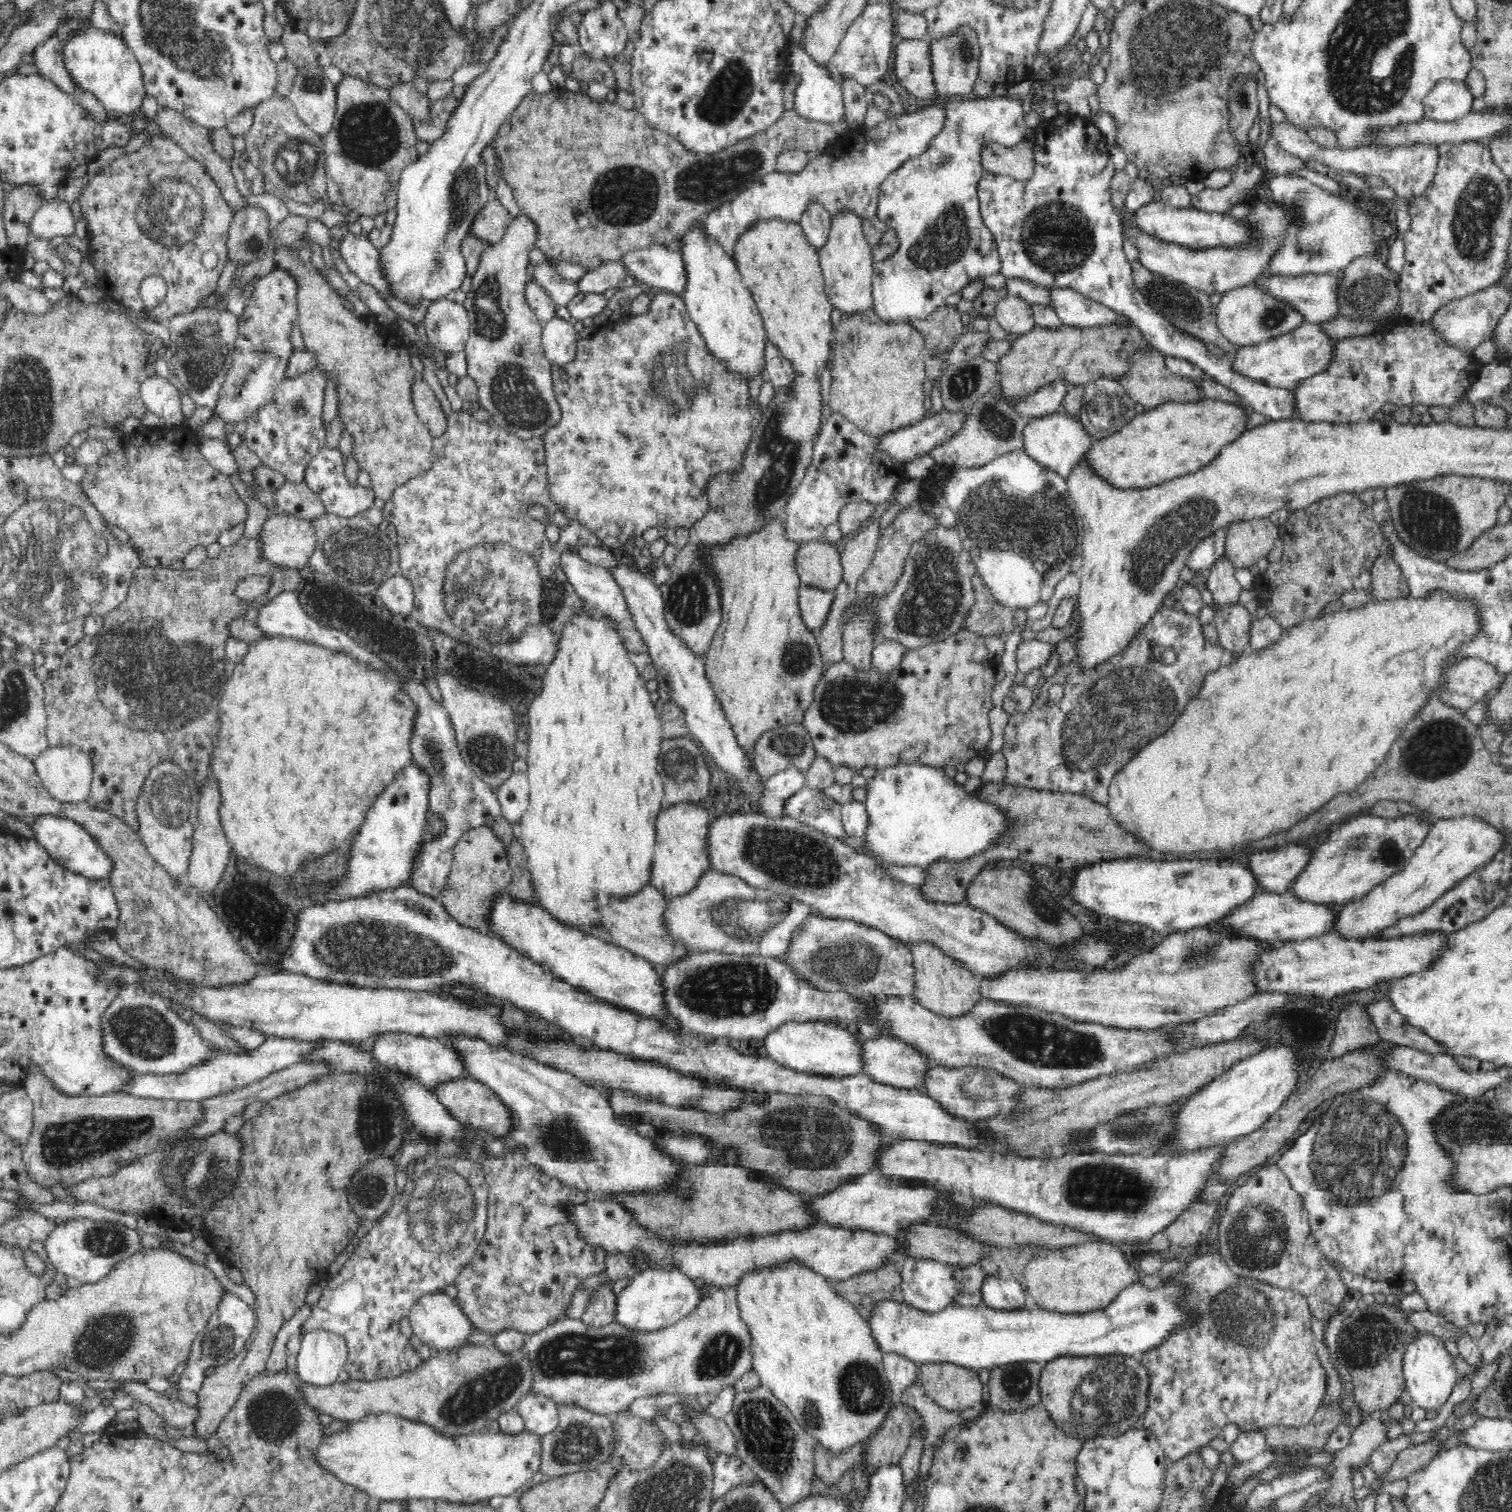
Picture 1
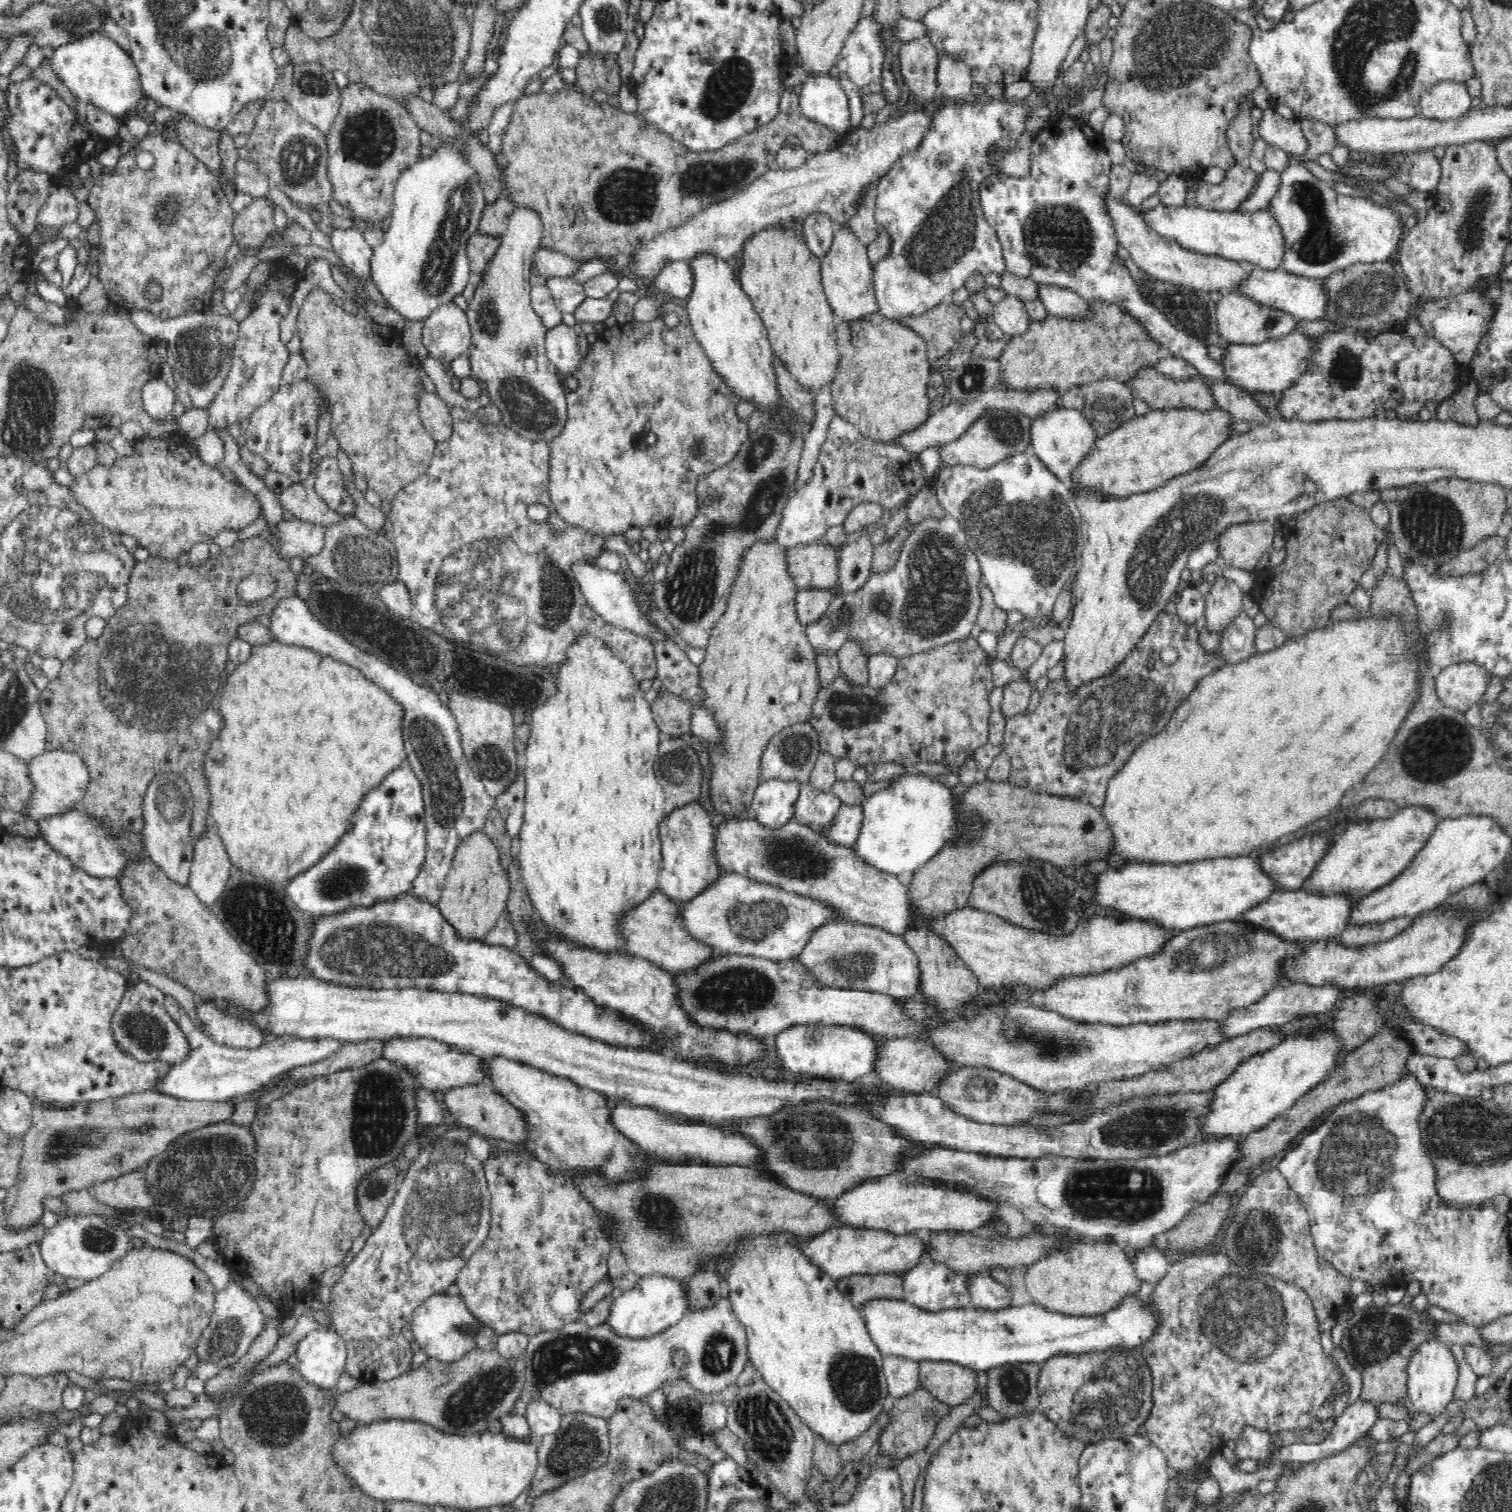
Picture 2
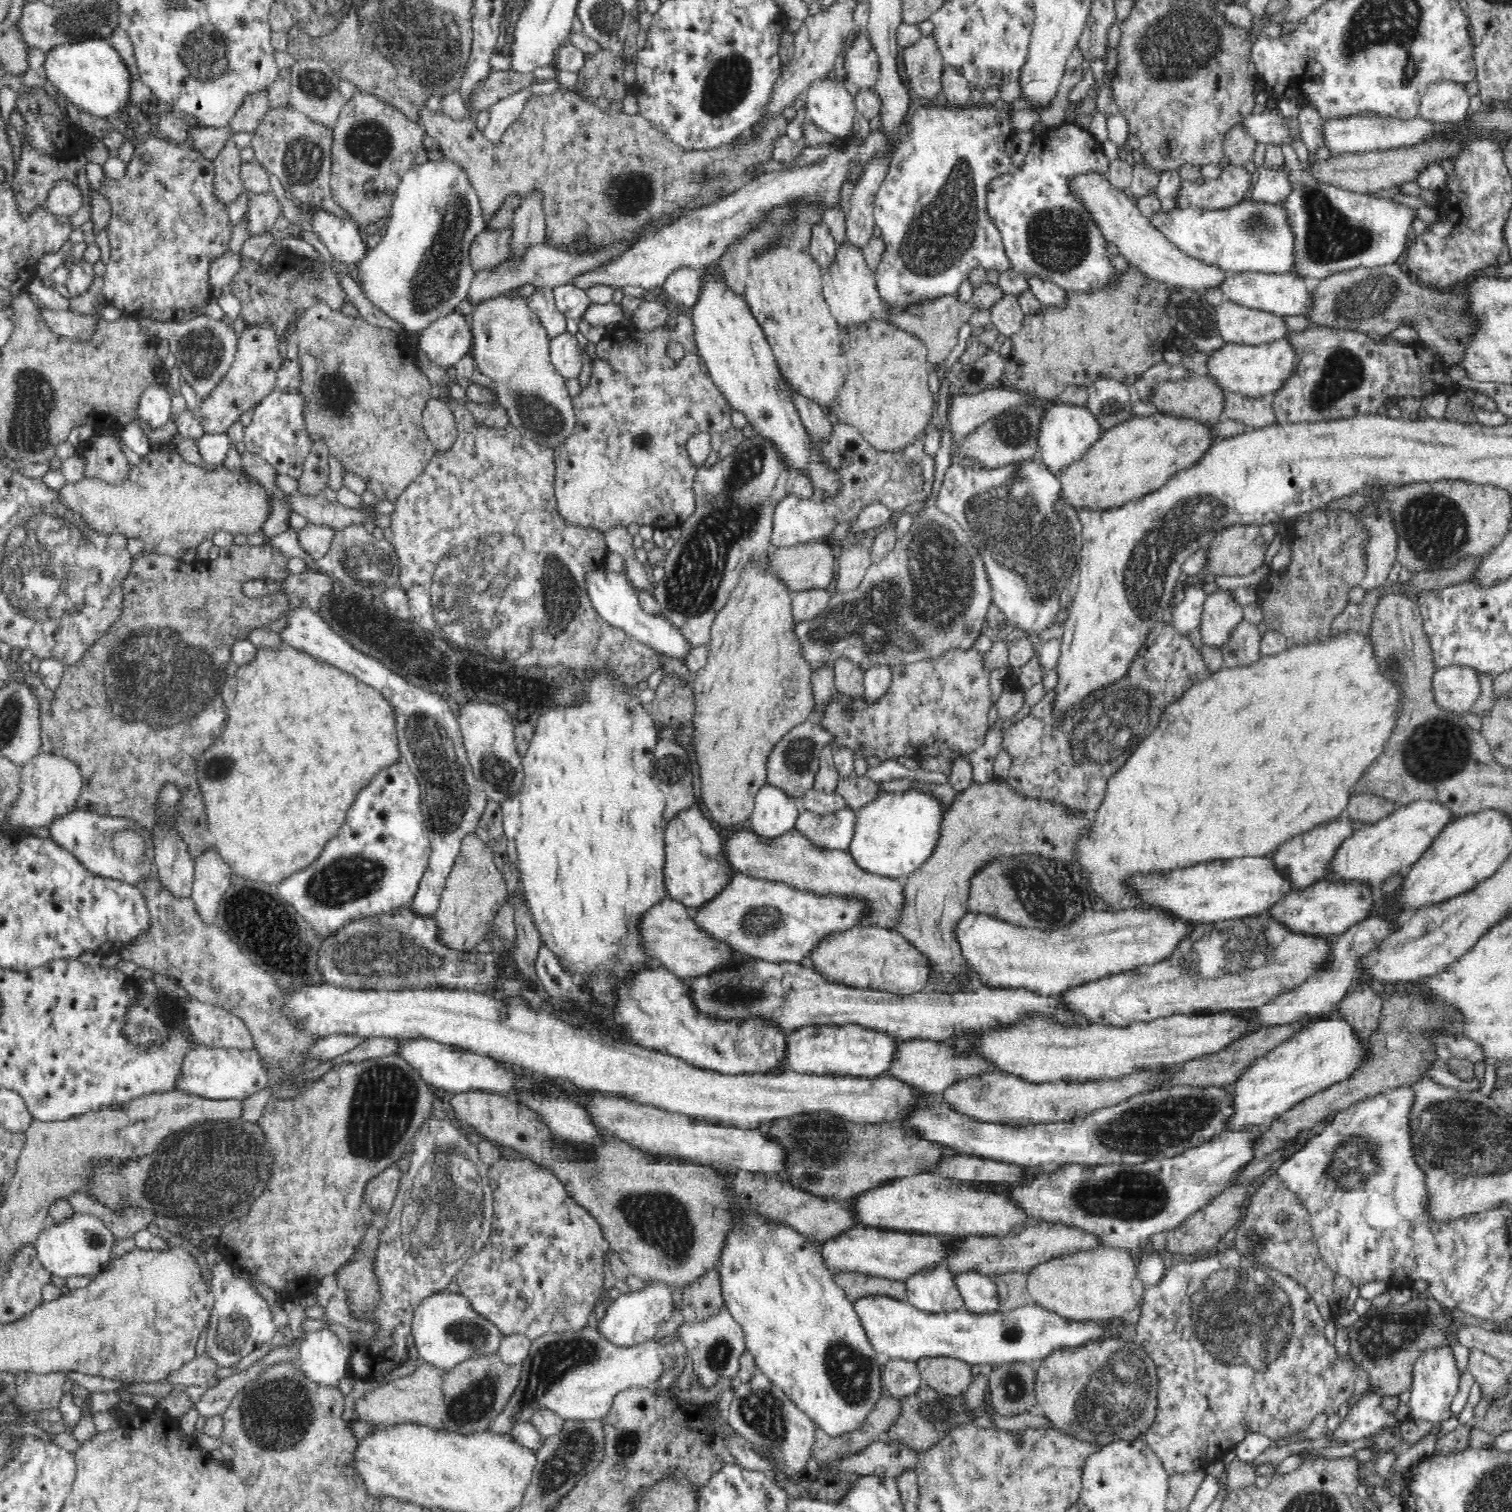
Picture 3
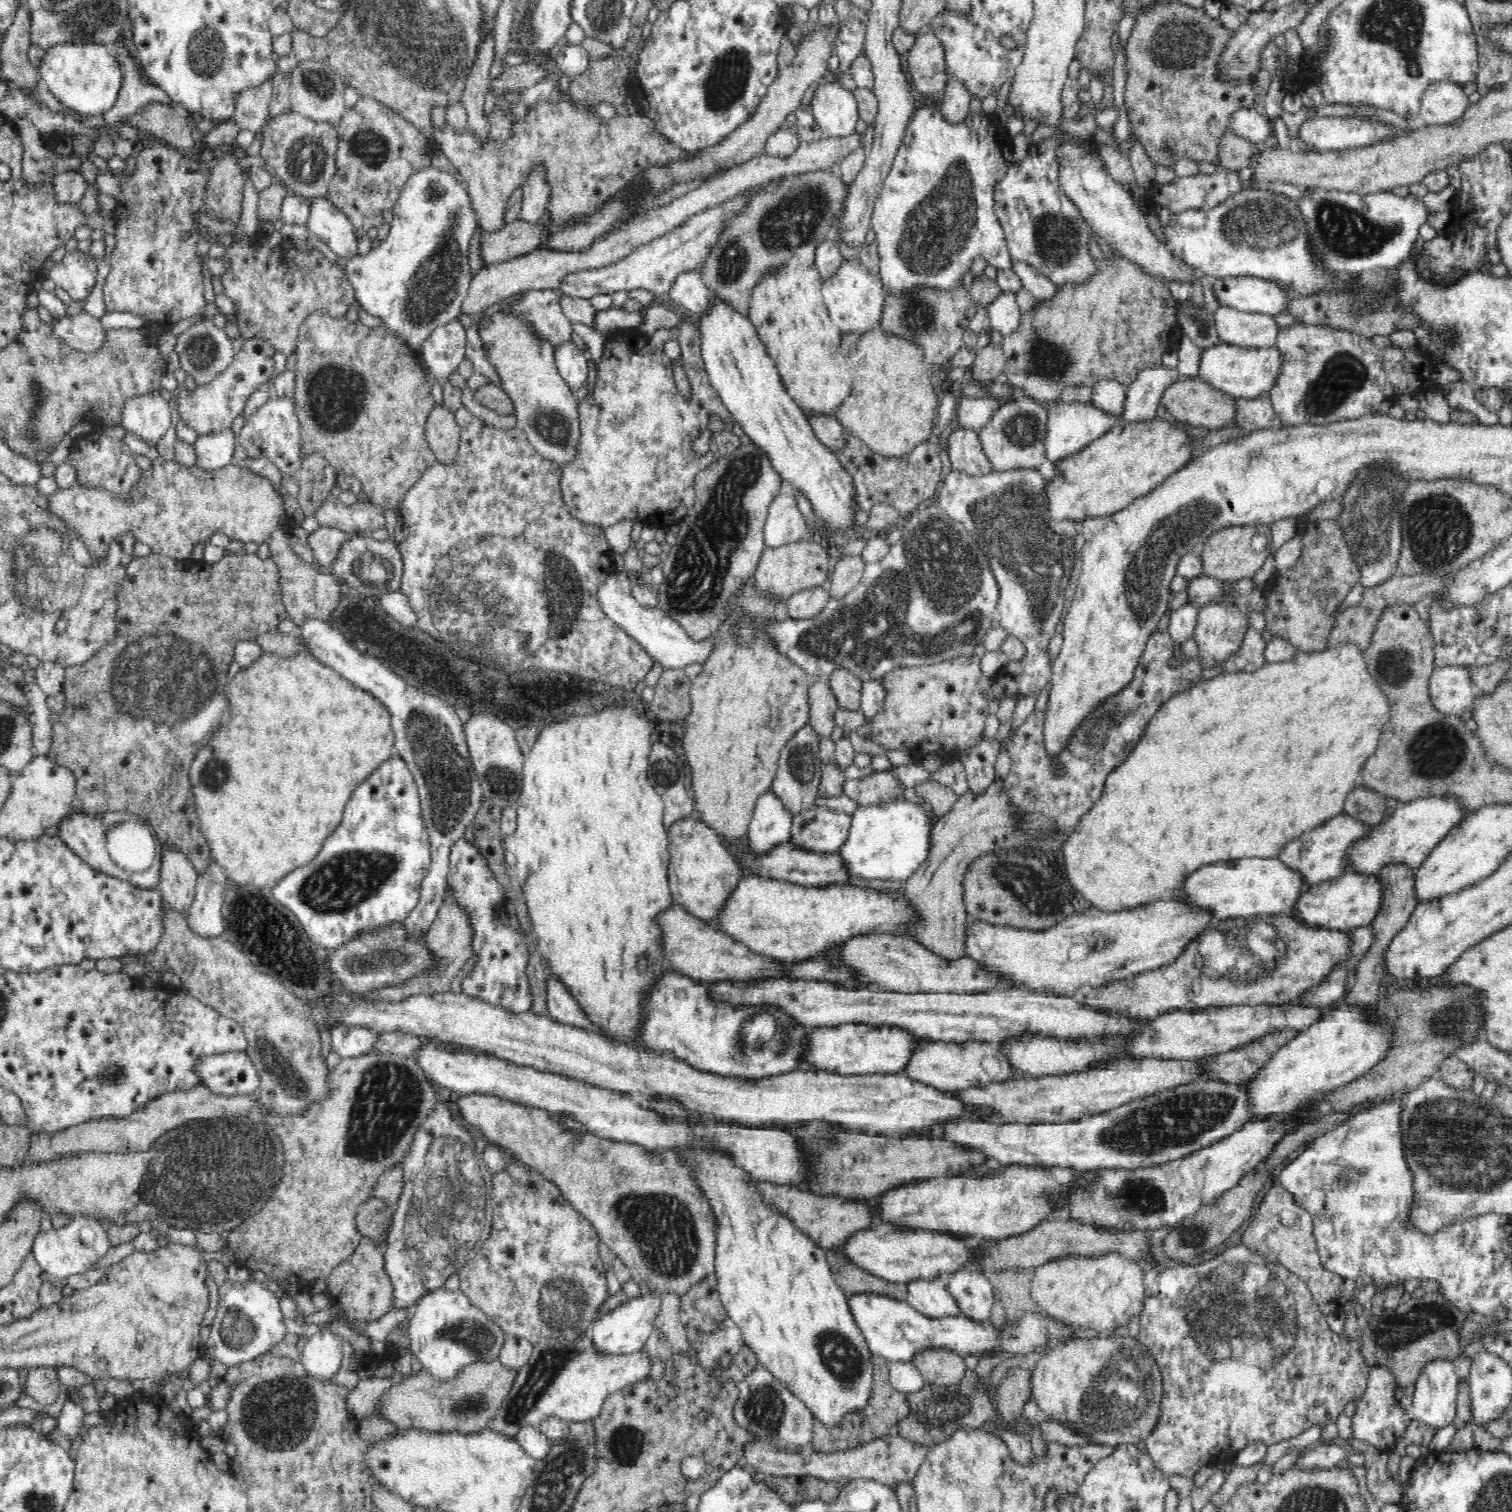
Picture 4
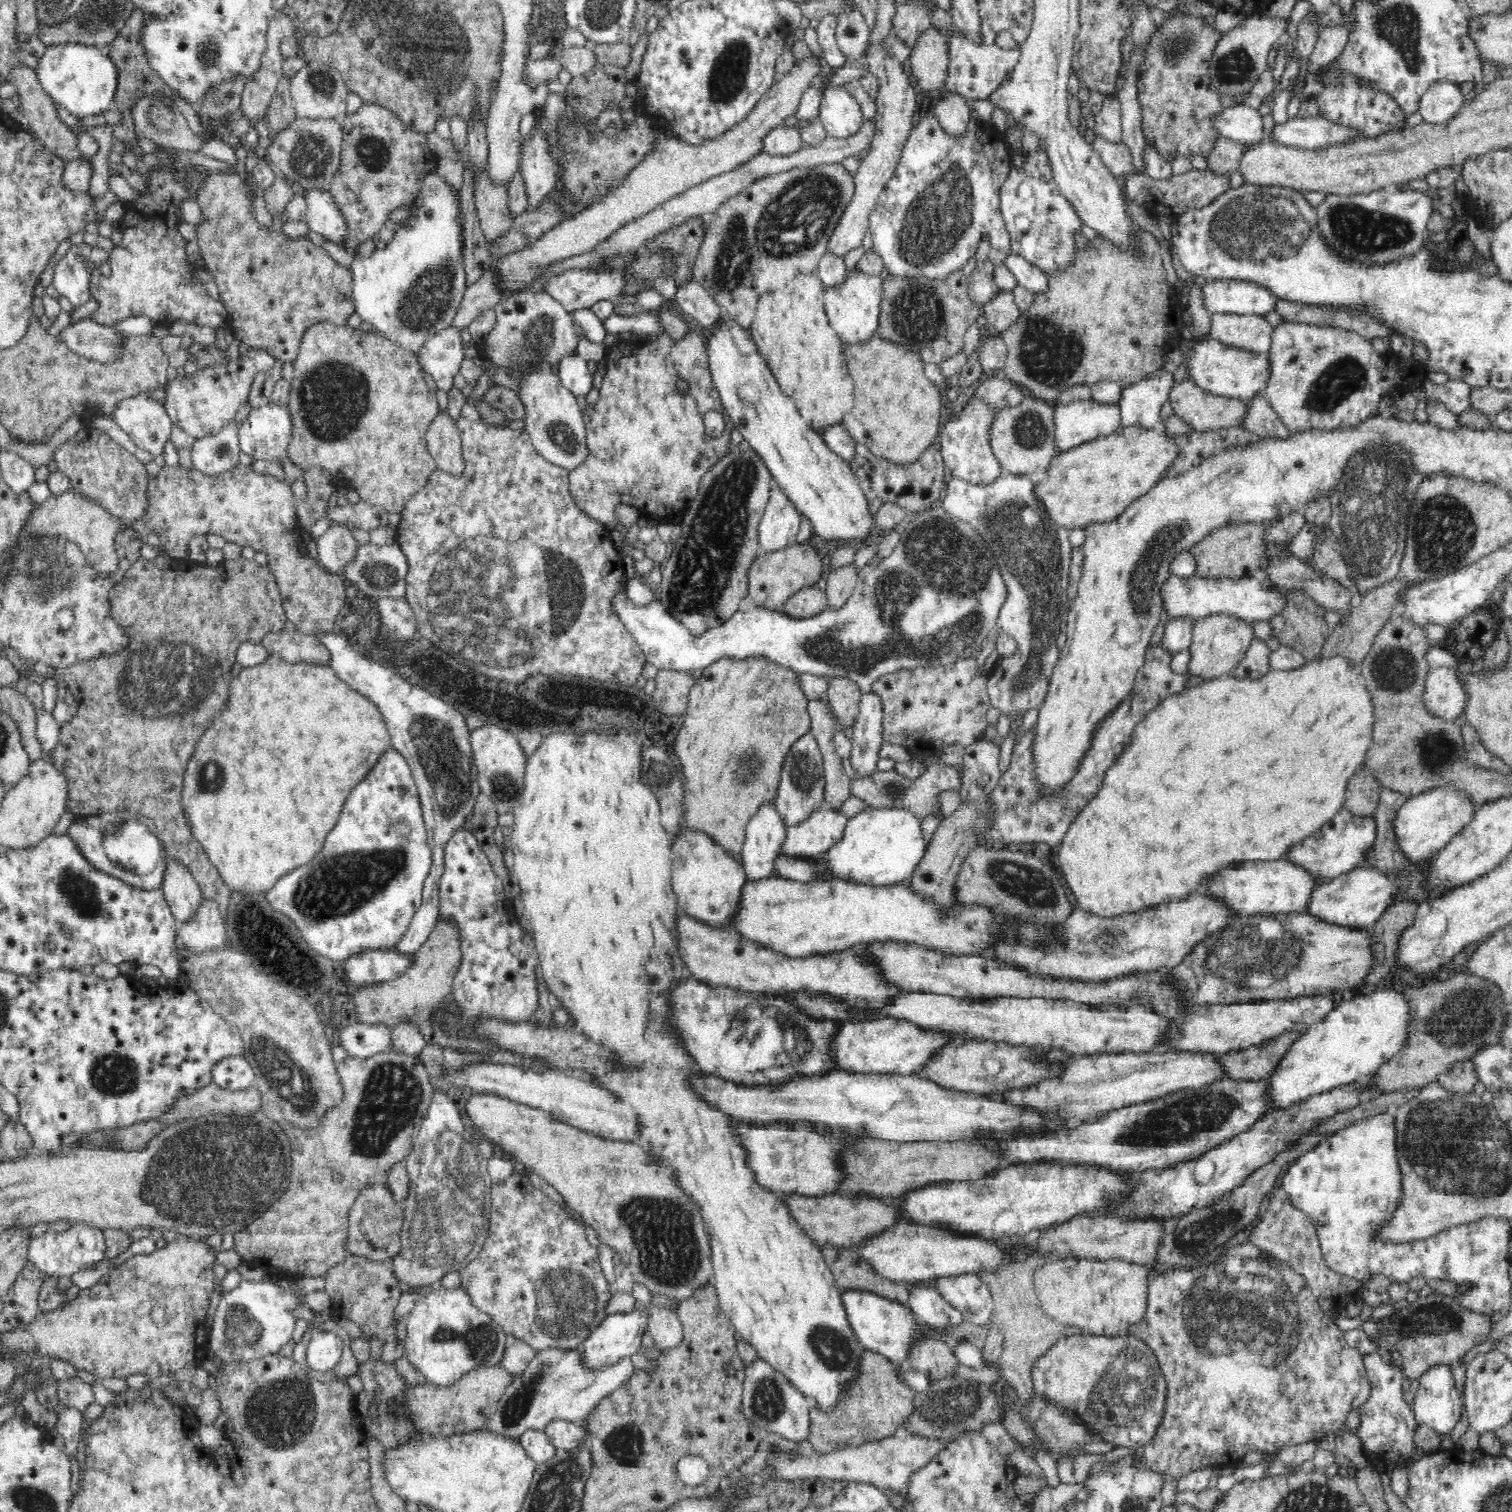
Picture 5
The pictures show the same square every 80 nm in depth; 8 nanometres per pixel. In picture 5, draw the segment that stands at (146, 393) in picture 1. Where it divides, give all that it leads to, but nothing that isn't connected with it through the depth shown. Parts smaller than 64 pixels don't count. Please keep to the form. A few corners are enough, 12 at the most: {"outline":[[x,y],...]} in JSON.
{"outline":[[145,395],[122,400],[113,420],[156,457],[173,438],[165,404]]}

